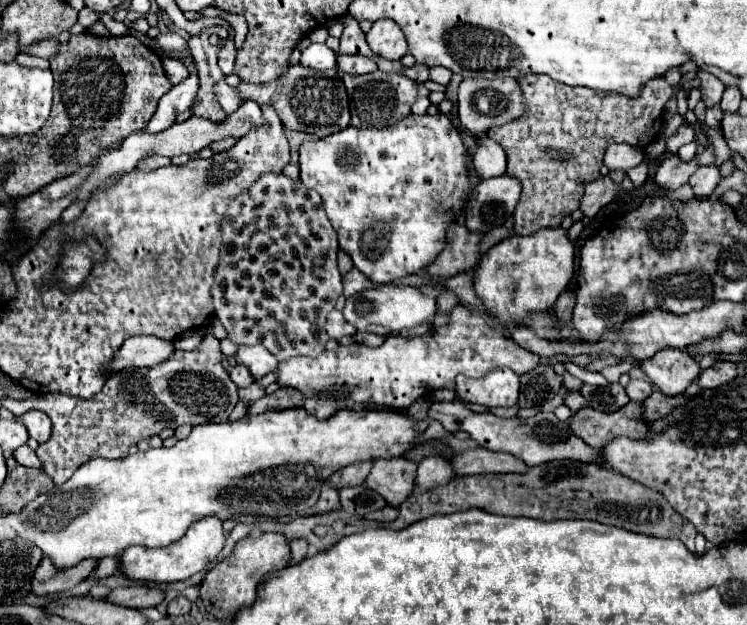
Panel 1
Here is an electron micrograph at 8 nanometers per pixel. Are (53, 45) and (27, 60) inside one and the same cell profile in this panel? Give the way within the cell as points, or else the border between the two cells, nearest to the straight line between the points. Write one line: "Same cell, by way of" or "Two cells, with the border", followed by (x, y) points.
Two cells, with the border (27, 51), (30, 55), (50, 59)

